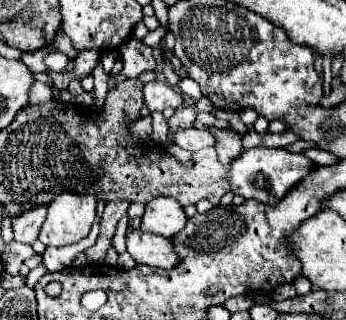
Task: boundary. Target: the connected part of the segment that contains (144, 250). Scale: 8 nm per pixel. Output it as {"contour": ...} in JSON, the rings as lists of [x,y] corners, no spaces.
{"contour":[[[127,226],[125,242],[127,242],[127,252],[139,264],[149,264],[157,268],[173,268],[177,264],[173,244],[163,236],[147,234]]]}

